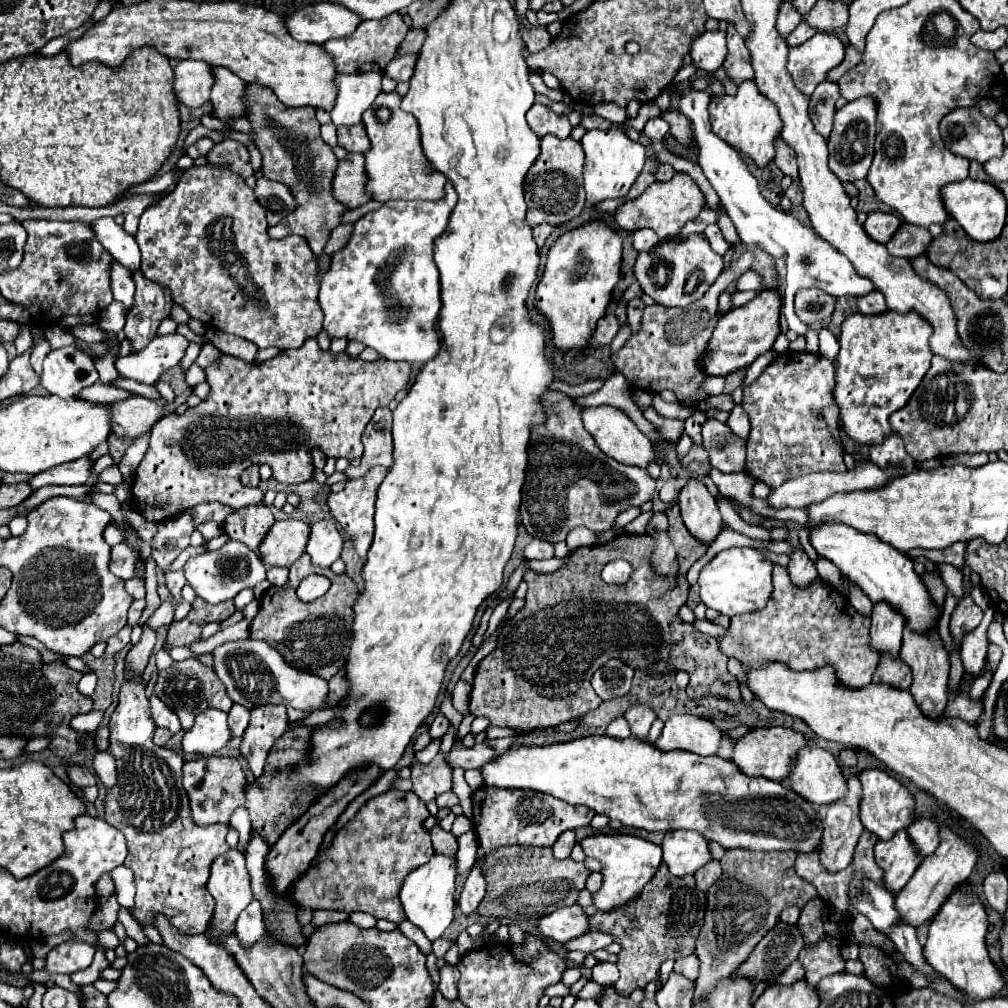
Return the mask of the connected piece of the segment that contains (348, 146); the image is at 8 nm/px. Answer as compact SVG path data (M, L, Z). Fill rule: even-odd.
M362 123L352 127L338 127L338 145L348 153L366 153L370 149L370 139Z

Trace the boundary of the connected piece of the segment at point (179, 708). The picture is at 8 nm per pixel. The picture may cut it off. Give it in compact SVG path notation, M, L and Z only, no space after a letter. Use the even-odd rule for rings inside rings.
M194 657L176 661L172 663L172 667L160 671L158 681L154 685L154 695L162 699L162 703L166 703L168 709L172 709L178 715L184 731L190 731L190 727L194 725L194 717L200 715L204 709L214 707L214 709L222 709L228 713L230 707L234 705L230 697L226 695L224 685L218 681L216 673L212 671L212 667L206 667L200 659L194 659Z

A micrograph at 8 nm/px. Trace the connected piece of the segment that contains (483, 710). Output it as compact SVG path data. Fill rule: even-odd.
M678 505L666 511L670 519L670 539L678 549L678 587L670 587L670 581L664 577L654 575L650 569L650 553L654 551L654 539L646 535L628 535L622 533L614 541L606 545L582 547L578 549L560 569L554 573L536 573L526 569L523 580L528 583L526 605L518 611L518 615L508 621L502 629L500 641L496 651L484 657L478 665L474 685L472 685L472 699L470 699L470 713L484 715L490 719L490 725L496 727L510 727L516 731L534 731L556 727L564 721L572 721L582 717L584 713L596 709L602 701L594 693L590 681L586 677L594 675L594 669L602 667L608 659L622 659L628 661L632 669L650 671L650 675L664 675L672 669L684 669L690 673L690 697L700 695L722 695L730 701L740 701L740 689L736 677L732 677L726 669L726 657L718 651L718 639L706 637L698 633L690 623L684 623L678 617L678 609L686 603L690 585L686 581L688 569L706 553L706 545L694 541L680 519ZM612 559L626 559L634 567L634 575L624 585L608 585L600 579L602 567Z

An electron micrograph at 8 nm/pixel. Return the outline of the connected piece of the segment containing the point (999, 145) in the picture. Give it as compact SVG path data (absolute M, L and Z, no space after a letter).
M970 107L970 109L954 109L950 111L942 123L940 123L940 133L942 133L942 139L944 139L944 145L956 153L956 155L962 155L962 157L968 157L970 161L972 159L978 159L980 163L984 163L986 159L992 159L992 157L1002 157L1002 151L1004 151L1004 143L1002 143L1002 129L988 117L984 117L978 109Z

